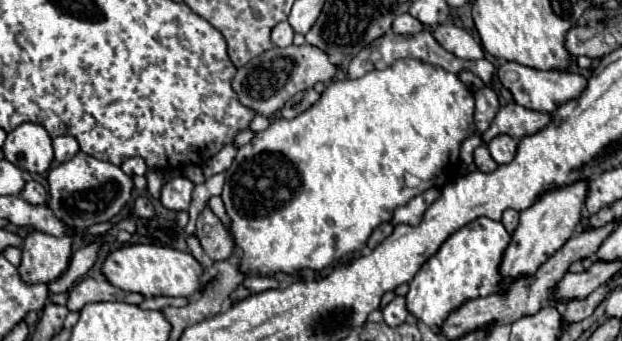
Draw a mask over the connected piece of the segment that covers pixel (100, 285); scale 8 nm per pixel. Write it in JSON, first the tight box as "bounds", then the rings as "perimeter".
{"bounds":[67,277,145,311],"perimeter":[[[97,277],[97,279],[83,279],[79,281],[71,291],[69,291],[69,301],[67,301],[67,309],[69,311],[81,311],[83,305],[91,303],[91,301],[125,301],[125,303],[133,303],[139,305],[145,297],[137,295],[137,293],[129,293],[123,291],[115,285],[111,285],[107,279]]]}

